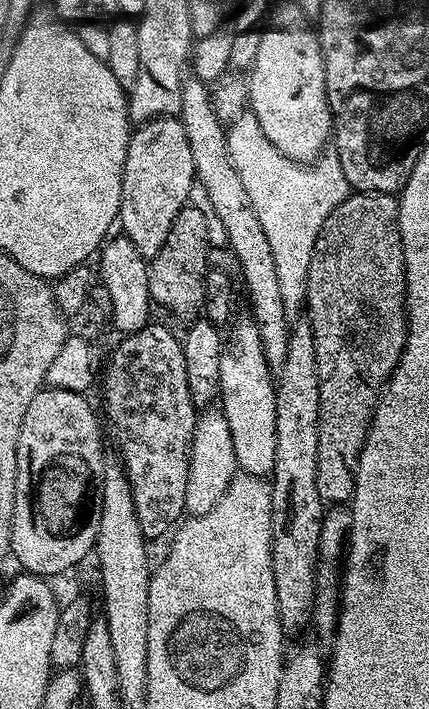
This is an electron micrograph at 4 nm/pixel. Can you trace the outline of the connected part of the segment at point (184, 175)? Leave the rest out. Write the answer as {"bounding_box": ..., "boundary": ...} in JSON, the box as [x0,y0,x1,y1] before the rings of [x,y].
{"bounding_box":[118,117,196,254],"boundary":[[[156,117],[141,123],[129,135],[127,154],[123,164],[122,192],[118,222],[123,235],[129,236],[137,248],[145,254],[155,254],[168,237],[170,223],[179,209],[189,201],[189,194],[196,178],[192,149],[184,146],[182,122],[179,117]]]}

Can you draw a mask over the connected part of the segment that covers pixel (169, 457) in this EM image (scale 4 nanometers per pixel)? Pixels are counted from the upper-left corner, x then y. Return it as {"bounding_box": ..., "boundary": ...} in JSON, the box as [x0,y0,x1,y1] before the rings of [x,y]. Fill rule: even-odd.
{"bounding_box":[102,322,198,538],"boundary":[[[152,322],[142,330],[127,333],[121,340],[124,341],[113,350],[108,360],[108,369],[102,372],[102,380],[108,383],[104,404],[108,407],[116,440],[120,443],[120,456],[124,459],[122,467],[134,498],[138,526],[146,538],[167,537],[181,523],[186,512],[188,462],[192,455],[198,405],[190,398],[190,390],[186,386],[186,354],[179,335],[175,336],[170,329]]]}

